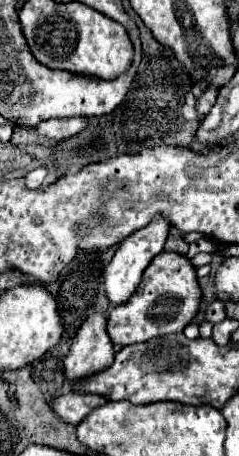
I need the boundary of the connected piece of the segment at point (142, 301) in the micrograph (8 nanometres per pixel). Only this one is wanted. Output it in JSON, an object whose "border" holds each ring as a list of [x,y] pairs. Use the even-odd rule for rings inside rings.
{"border":[[[161,252],[143,272],[143,280],[131,294],[131,298],[125,304],[109,310],[107,332],[115,348],[147,342],[155,336],[183,332],[183,328],[197,316],[201,298],[203,292],[197,282],[197,268],[191,264],[191,260],[177,252]]]}

